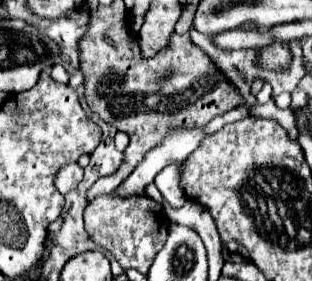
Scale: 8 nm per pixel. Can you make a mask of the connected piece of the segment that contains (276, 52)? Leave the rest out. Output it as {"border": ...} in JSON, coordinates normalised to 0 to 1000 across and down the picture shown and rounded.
{"border":[[[872,153],[859,167],[840,174],[840,224],[859,246],[891,246],[891,238],[917,238],[929,210],[929,189],[917,174],[917,160],[904,153]]]}

